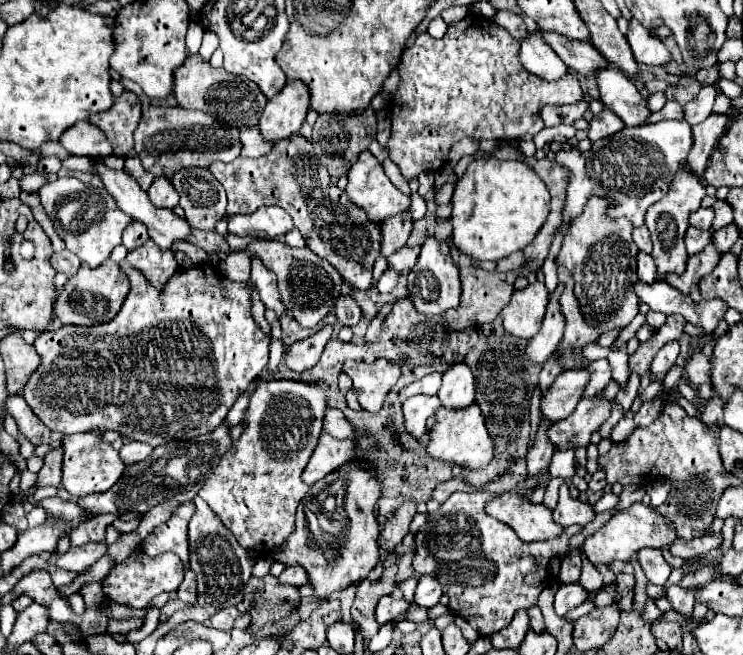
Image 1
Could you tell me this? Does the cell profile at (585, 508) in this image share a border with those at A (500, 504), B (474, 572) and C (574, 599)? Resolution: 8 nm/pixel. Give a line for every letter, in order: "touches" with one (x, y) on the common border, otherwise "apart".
A: touches (556, 521)
B: touches (574, 524)
C: apart

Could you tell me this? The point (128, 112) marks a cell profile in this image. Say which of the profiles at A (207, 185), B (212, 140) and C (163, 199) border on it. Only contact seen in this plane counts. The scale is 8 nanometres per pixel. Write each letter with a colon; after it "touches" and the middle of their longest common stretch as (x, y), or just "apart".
A: apart
B: touches (137, 125)
C: apart

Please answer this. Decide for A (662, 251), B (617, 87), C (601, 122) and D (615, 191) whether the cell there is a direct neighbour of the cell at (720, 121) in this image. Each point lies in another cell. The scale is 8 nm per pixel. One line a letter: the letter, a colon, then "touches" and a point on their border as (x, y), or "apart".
A: touches (692, 171)
B: apart
C: apart
D: touches (691, 144)

